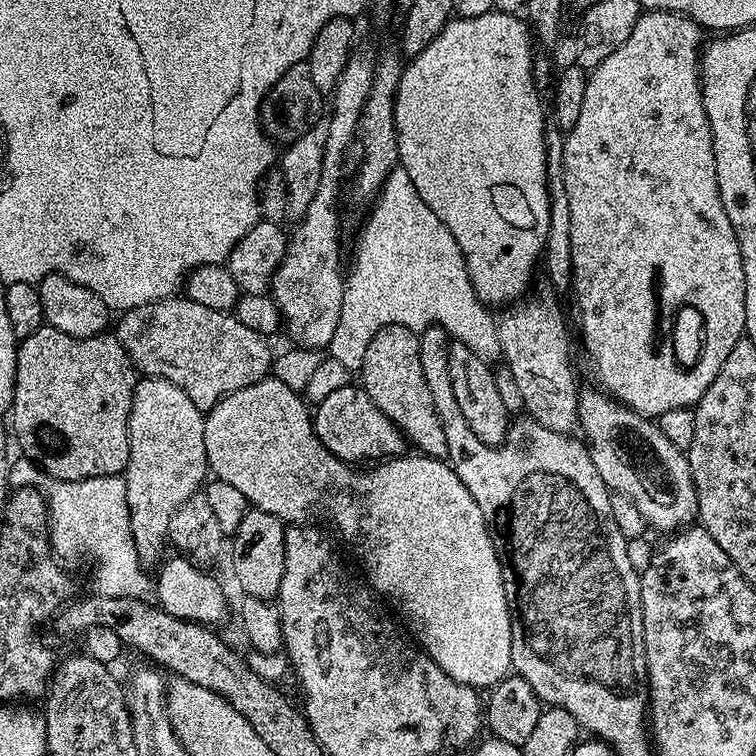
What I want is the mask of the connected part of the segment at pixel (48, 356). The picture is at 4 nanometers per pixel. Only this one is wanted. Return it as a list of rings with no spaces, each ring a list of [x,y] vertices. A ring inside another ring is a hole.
[[[42,326],[18,344],[11,435],[20,443],[21,453],[53,480],[119,477],[128,465],[128,419],[137,379],[132,360],[114,334],[74,338]]]

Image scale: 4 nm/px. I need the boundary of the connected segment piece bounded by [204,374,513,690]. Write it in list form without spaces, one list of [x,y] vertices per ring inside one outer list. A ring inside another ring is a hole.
[[[269,374],[263,380],[254,382],[242,390],[234,390],[234,394],[223,396],[213,408],[207,409],[204,417],[204,437],[206,438],[206,458],[211,475],[222,482],[230,482],[230,486],[235,486],[246,497],[251,507],[260,508],[266,514],[274,514],[289,525],[304,526],[309,522],[315,522],[320,526],[329,524],[340,535],[339,543],[341,545],[343,545],[342,543],[349,544],[353,554],[360,559],[360,564],[364,567],[365,572],[363,575],[372,591],[385,601],[393,600],[400,607],[400,612],[404,615],[405,620],[403,623],[406,628],[406,623],[408,623],[407,631],[410,633],[411,639],[424,649],[425,654],[434,662],[438,662],[438,666],[442,666],[442,670],[446,670],[446,674],[450,674],[450,678],[454,678],[454,682],[462,682],[477,690],[491,689],[492,685],[503,680],[513,671],[512,611],[508,608],[504,575],[500,569],[500,559],[492,541],[492,533],[488,530],[488,523],[478,502],[474,502],[470,490],[466,490],[466,486],[462,486],[462,478],[458,478],[458,474],[454,474],[452,465],[434,456],[405,454],[385,459],[383,462],[369,467],[372,468],[369,472],[359,472],[356,469],[359,467],[339,460],[329,448],[322,446],[312,425],[313,413],[310,408],[304,405],[302,397],[304,396],[299,391],[291,389],[290,386],[286,386],[285,382]]]

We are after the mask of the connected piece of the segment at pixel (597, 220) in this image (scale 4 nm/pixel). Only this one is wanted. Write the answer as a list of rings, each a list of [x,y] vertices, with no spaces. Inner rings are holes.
[[[645,11],[634,24],[634,31],[630,33],[630,38],[610,54],[601,64],[588,72],[586,82],[586,99],[582,101],[582,110],[578,114],[578,122],[574,122],[572,128],[567,129],[564,137],[564,153],[562,162],[564,163],[565,188],[567,201],[570,202],[570,254],[572,255],[572,286],[571,291],[576,292],[576,308],[580,311],[580,332],[584,335],[584,348],[588,351],[588,356],[592,359],[592,376],[597,385],[608,395],[613,396],[620,403],[628,408],[633,408],[639,416],[649,418],[659,418],[666,414],[666,410],[678,410],[679,408],[692,408],[706,394],[710,382],[718,378],[718,370],[730,358],[730,350],[745,335],[744,323],[746,322],[746,274],[742,266],[742,250],[738,246],[738,238],[734,234],[734,226],[730,226],[730,218],[726,214],[726,206],[722,206],[722,198],[718,190],[718,174],[716,173],[716,159],[714,158],[714,142],[712,141],[712,131],[710,130],[710,118],[706,118],[706,106],[702,98],[700,89],[700,57],[702,55],[702,43],[700,44],[702,29],[700,25],[685,16],[683,12],[654,12]]]

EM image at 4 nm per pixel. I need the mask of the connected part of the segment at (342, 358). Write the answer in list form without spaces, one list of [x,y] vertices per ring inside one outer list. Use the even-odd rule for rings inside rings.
[[[399,166],[392,168],[386,182],[380,187],[380,193],[374,197],[372,206],[372,213],[360,232],[356,261],[353,264],[351,261],[344,282],[342,314],[338,318],[338,330],[334,330],[334,338],[330,338],[328,343],[327,355],[332,355],[342,367],[356,374],[362,362],[366,362],[366,350],[370,342],[374,342],[374,334],[378,334],[378,330],[386,326],[406,326],[411,332],[419,334],[435,326],[444,329],[455,343],[470,346],[478,358],[489,362],[499,361],[502,353],[497,317],[492,317],[488,313],[491,312],[489,305],[483,304],[478,298],[466,270],[466,258],[462,250],[458,250],[454,234],[450,234],[438,214],[434,214],[434,210],[422,202],[414,182],[410,182],[410,174]]]

